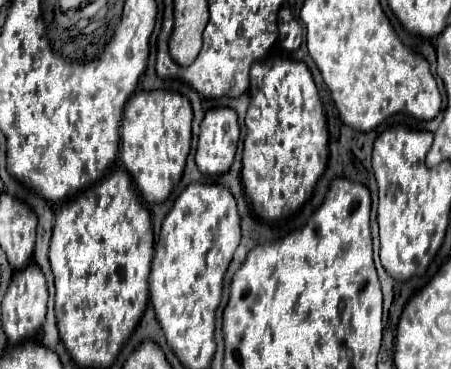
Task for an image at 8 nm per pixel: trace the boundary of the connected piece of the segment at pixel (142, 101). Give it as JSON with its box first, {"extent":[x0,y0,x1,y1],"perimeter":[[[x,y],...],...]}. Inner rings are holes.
{"extent":[121,90,191,202],"perimeter":[[[141,90],[127,100],[121,120],[121,160],[145,202],[163,202],[181,180],[191,150],[191,124],[191,102],[179,92]]]}

